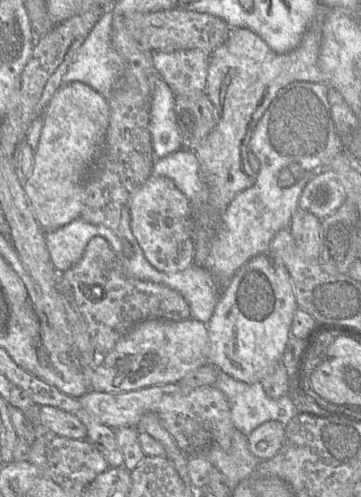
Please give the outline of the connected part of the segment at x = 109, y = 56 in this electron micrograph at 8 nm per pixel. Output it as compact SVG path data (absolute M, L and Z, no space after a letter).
M112 9L105 12L95 23L77 54L61 79L61 85L80 82L88 85L104 98L112 93L118 80L123 76L127 62L114 49L112 37Z

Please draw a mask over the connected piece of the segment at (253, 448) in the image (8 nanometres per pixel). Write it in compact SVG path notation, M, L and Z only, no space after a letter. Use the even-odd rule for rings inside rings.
M268 421L247 436L251 453L261 461L273 458L281 449L285 438L285 426L277 421Z

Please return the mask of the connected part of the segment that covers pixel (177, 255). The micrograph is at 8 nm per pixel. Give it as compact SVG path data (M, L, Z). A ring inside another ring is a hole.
M150 175L150 177L134 192L131 194L129 198L129 202L127 205L127 208L130 212L131 220L130 220L130 226L131 226L131 231L137 240L137 243L139 244L140 248L142 249L145 258L147 261L153 266L155 269L158 271L164 272L164 273L176 273L182 270L185 270L186 268L190 267L193 262L194 262L194 246L195 246L195 227L193 228L193 231L191 231L189 227L189 222L192 219L193 224L194 218L193 218L193 209L190 204L190 201L188 198L185 196L185 194L175 185L175 183L168 177L164 176L155 176L155 175Z

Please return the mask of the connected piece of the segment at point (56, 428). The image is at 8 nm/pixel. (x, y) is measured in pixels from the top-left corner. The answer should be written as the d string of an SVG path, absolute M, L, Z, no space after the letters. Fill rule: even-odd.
M40 406L40 421L59 436L86 439L86 426L73 414L56 407Z

